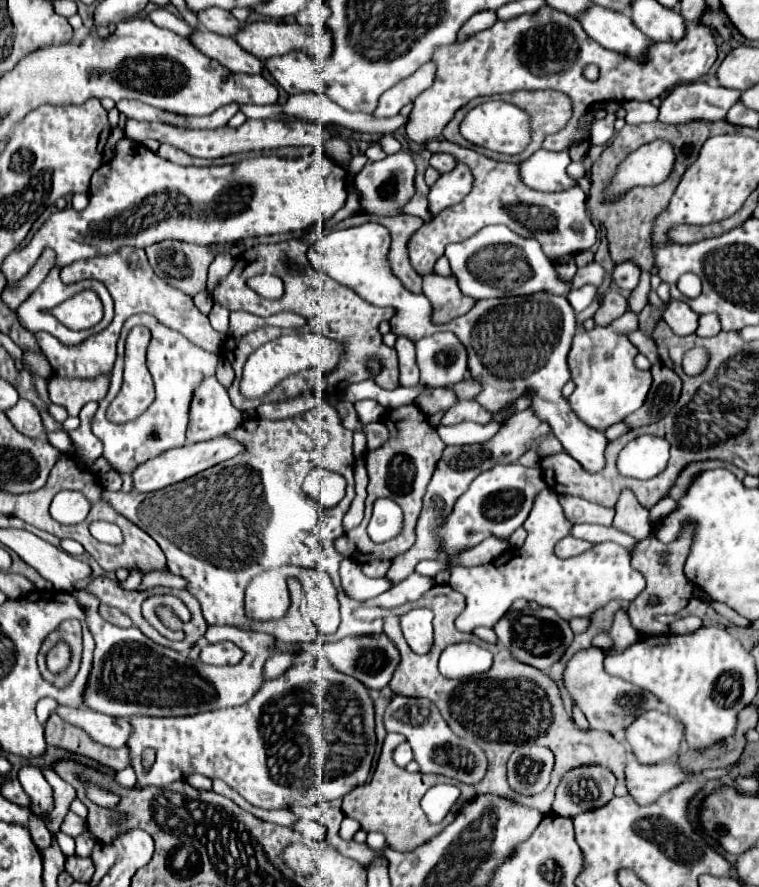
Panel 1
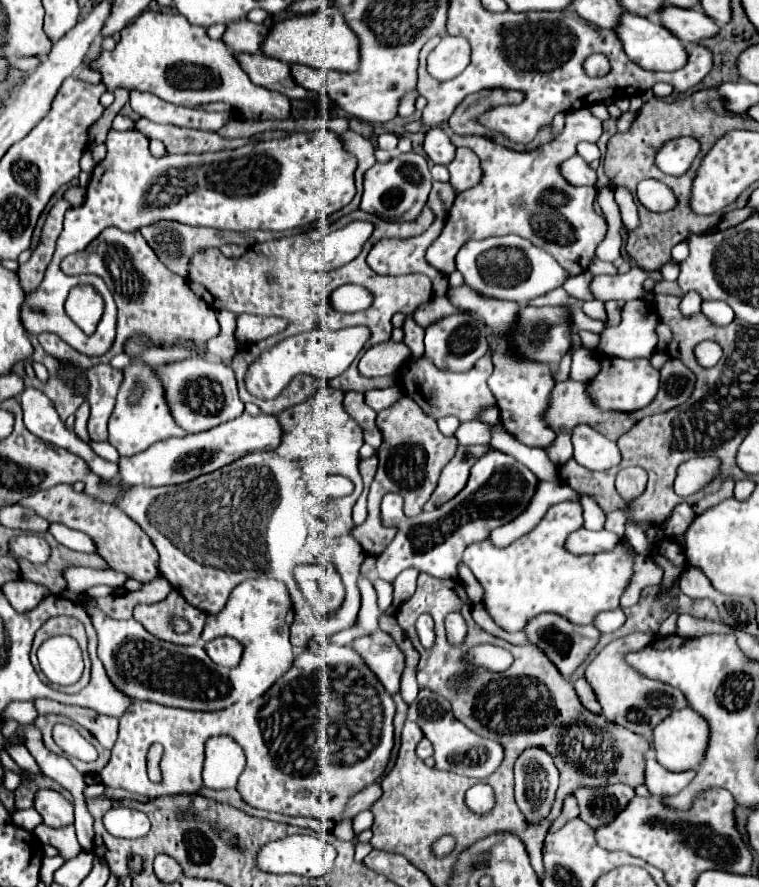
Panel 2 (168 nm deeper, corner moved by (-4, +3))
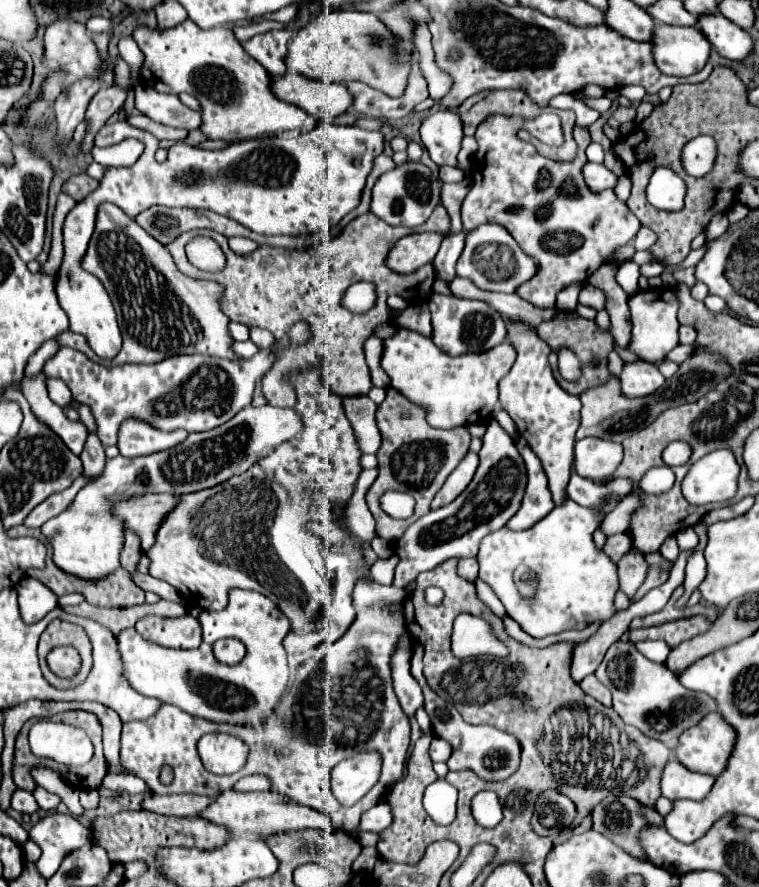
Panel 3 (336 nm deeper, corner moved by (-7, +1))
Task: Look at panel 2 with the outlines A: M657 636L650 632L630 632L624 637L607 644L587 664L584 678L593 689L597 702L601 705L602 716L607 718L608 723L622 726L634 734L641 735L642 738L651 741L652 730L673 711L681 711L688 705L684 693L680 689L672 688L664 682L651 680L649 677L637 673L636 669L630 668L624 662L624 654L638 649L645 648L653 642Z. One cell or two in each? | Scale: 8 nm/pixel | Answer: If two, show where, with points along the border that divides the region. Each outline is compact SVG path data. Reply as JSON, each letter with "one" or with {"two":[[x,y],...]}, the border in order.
{"A":"one"}

